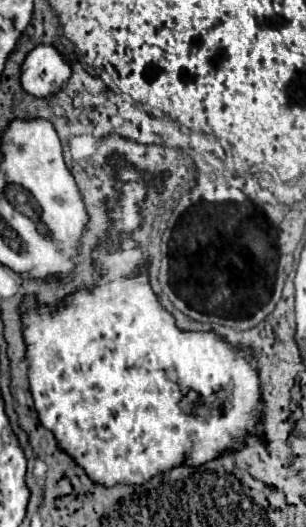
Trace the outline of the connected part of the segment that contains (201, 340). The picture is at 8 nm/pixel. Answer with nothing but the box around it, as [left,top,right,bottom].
[21,243,261,485]

